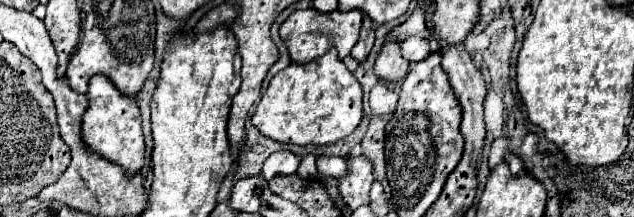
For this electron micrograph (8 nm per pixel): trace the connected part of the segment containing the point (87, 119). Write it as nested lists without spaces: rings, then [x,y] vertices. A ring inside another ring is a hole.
[[[94,76],[88,82],[88,108],[82,116],[82,142],[86,150],[124,168],[126,176],[134,176],[144,166],[144,136],[140,126],[140,110],[134,98],[122,96],[110,80]]]

